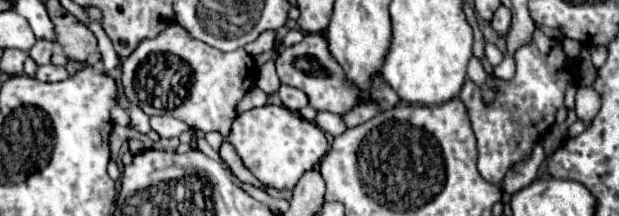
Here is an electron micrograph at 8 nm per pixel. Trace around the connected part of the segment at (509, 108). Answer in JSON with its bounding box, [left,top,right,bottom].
[459,29,573,185]

